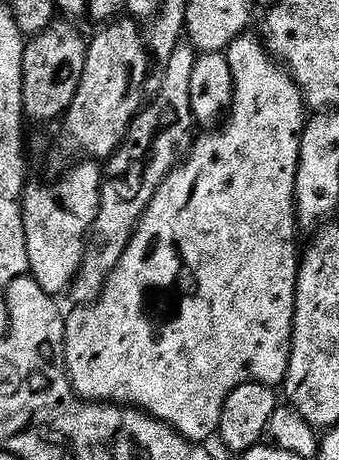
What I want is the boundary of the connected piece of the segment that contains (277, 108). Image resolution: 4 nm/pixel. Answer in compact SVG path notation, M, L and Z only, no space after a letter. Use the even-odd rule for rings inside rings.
M241 34L229 50L225 51L228 64L232 68L234 99L224 121L217 128L211 129L214 130L211 134L199 133L181 165L162 182L100 297L89 306L71 309L71 314L69 311L65 319L66 373L70 375L70 383L74 385L74 393L79 398L87 402L117 404L142 410L145 414L166 422L177 434L190 442L199 444L209 443L209 438L213 439L217 435L224 404L236 388L249 382L258 382L261 386L271 388L277 387L277 382L278 385L285 383L290 363L290 341L294 338L294 297L300 265L300 246L298 250L298 242L294 239L300 234L294 193L300 160L300 140L308 121L308 107L302 101L302 90L294 81L293 74L285 65L276 61L261 37L253 38L252 34Z

